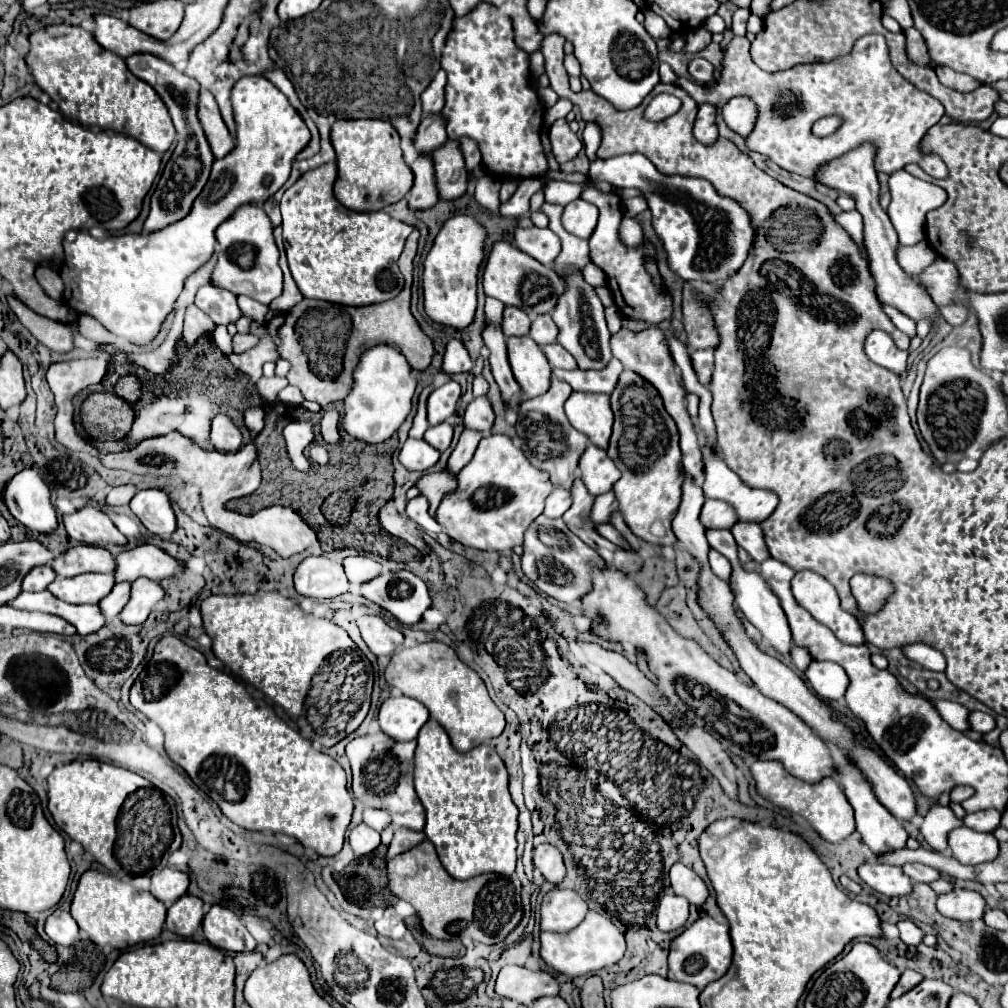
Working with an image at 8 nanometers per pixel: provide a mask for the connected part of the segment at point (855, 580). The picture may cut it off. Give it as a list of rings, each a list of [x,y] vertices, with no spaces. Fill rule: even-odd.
[[[855,574],[851,578],[851,594],[855,596],[859,610],[863,612],[877,612],[891,592],[893,586],[887,580],[865,574]]]

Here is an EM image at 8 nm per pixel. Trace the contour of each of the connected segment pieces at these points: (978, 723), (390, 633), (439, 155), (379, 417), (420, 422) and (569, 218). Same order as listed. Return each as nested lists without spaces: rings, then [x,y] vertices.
[[[971,712],[967,720],[969,720],[969,726],[971,726],[975,732],[979,732],[979,734],[985,734],[985,732],[989,732],[989,730],[995,726],[993,716],[989,716],[989,714],[985,714],[985,712]]]
[[[367,616],[357,620],[361,636],[369,650],[375,656],[391,656],[399,644],[403,644],[403,634],[389,624],[383,622],[379,616]]]
[[[447,140],[447,144],[441,146],[441,150],[435,150],[431,158],[435,168],[435,188],[439,200],[453,202],[461,198],[467,190],[467,172],[457,142]]]
[[[373,346],[361,354],[359,366],[355,370],[355,384],[345,398],[345,418],[341,422],[343,430],[357,440],[383,442],[405,422],[411,412],[411,398],[415,392],[415,376],[405,356],[393,346]]]
[[[433,384],[431,386],[427,386],[427,388],[423,388],[423,392],[421,392],[421,396],[419,396],[419,410],[417,410],[417,416],[415,416],[415,420],[413,420],[413,426],[411,426],[411,430],[409,430],[409,436],[411,438],[423,438],[423,434],[425,434],[425,430],[427,430],[427,414],[425,414],[425,400],[427,400],[427,396],[431,394],[431,390],[433,390]]]
[[[577,198],[569,202],[563,210],[563,226],[567,232],[579,236],[579,238],[589,238],[597,226],[597,208],[583,198]]]

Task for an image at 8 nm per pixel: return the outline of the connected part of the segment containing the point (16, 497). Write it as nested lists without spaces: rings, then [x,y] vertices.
[[[21,470],[9,480],[5,504],[11,516],[27,530],[39,534],[51,534],[57,530],[57,514],[51,502],[49,486],[35,470]]]

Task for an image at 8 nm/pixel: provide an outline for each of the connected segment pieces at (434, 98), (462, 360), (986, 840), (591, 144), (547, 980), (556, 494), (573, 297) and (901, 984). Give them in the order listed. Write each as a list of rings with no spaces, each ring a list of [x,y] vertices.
[[[443,70],[437,72],[437,76],[433,78],[433,82],[425,88],[425,92],[421,94],[421,102],[423,102],[423,116],[429,116],[429,114],[439,114],[443,110],[443,104],[445,104],[445,82],[447,82],[447,76]]]
[[[451,340],[445,348],[443,354],[443,364],[441,370],[445,374],[457,374],[457,372],[467,372],[471,370],[471,358],[465,350],[465,346],[459,340]]]
[[[965,826],[953,830],[949,834],[949,850],[951,856],[961,864],[985,864],[999,858],[999,844],[993,834],[981,834],[977,830],[969,830]]]
[[[588,122],[586,125],[585,130],[583,130],[583,144],[585,144],[585,152],[587,152],[589,160],[597,160],[595,152],[597,152],[597,148],[599,148],[599,144],[601,144],[601,130],[599,130],[599,126],[596,126],[597,124]]]
[[[505,966],[495,980],[495,994],[531,1006],[537,998],[557,996],[559,984],[549,972],[529,970],[523,966]]]
[[[555,488],[547,500],[545,500],[545,510],[543,514],[549,518],[561,518],[571,506],[571,494],[565,488]]]
[[[567,266],[563,272],[563,282],[565,282],[565,292],[557,298],[557,306],[551,312],[553,322],[559,328],[557,342],[577,360],[577,366],[581,370],[601,370],[609,364],[611,360],[611,348],[609,348],[609,330],[605,324],[605,314],[603,314],[603,304],[591,284],[583,280],[581,270]]]
[[[905,970],[905,972],[901,974],[901,978],[899,978],[897,986],[893,988],[891,998],[899,998],[899,996],[903,996],[903,994],[905,994],[905,992],[909,992],[911,988],[915,988],[915,986],[917,986],[917,982],[921,982],[921,980],[923,980],[923,976],[921,976],[919,972],[915,972],[915,970]]]

